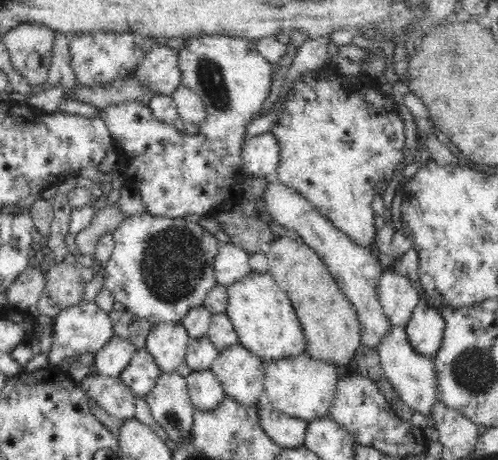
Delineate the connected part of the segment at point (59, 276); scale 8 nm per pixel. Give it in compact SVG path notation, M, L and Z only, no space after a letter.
M40 261L40 268L45 277L45 293L57 302L61 309L83 302L83 294L87 286L80 274L80 268L70 264L57 262L54 265L46 265Z

